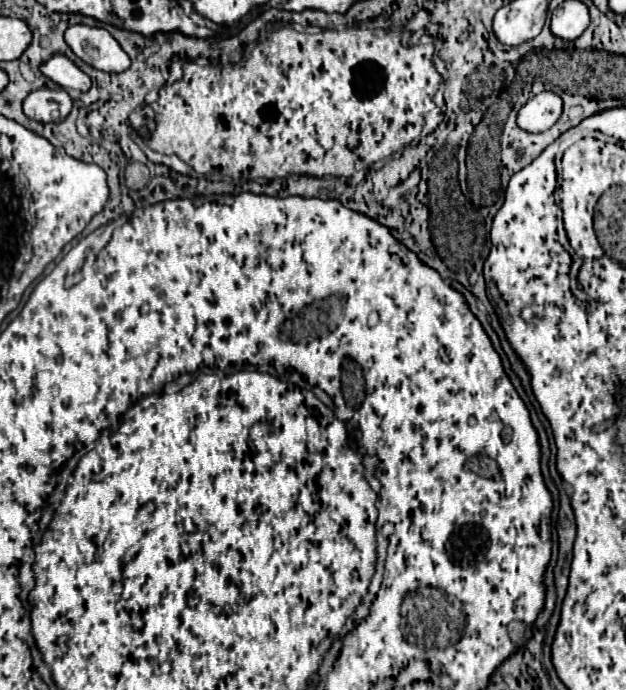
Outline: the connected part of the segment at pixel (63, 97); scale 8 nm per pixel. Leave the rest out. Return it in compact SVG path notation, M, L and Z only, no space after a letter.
M42 89L26 97L26 117L40 123L60 123L72 109L72 97L64 89Z

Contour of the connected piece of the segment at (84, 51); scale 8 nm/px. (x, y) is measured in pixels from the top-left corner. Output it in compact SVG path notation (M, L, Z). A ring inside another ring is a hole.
M74 25L66 31L66 43L86 65L94 69L122 73L130 67L130 57L106 29Z

